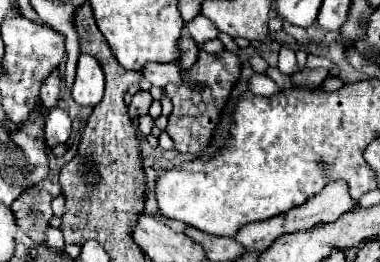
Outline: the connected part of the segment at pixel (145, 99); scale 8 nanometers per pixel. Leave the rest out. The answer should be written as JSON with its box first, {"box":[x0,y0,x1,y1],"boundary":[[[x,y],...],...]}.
{"box":[128,91,154,119],"boundary":[[[148,91],[136,93],[136,95],[132,97],[132,103],[128,105],[130,117],[132,117],[132,119],[138,119],[138,117],[142,117],[142,115],[148,115],[148,109],[150,109],[152,101],[154,101],[154,99],[152,99],[152,95],[150,95]]]}

